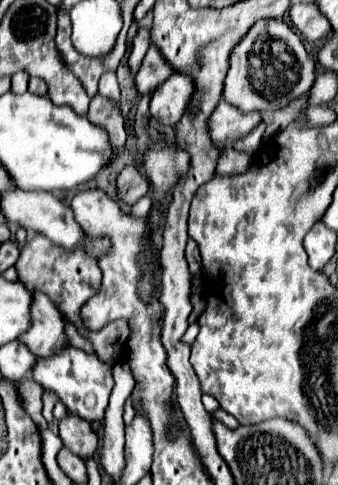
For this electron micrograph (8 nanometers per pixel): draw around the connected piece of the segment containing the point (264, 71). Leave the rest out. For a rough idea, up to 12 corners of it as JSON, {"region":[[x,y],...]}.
{"region":[[258,21],[232,53],[224,99],[274,113],[314,83],[294,29]]}

